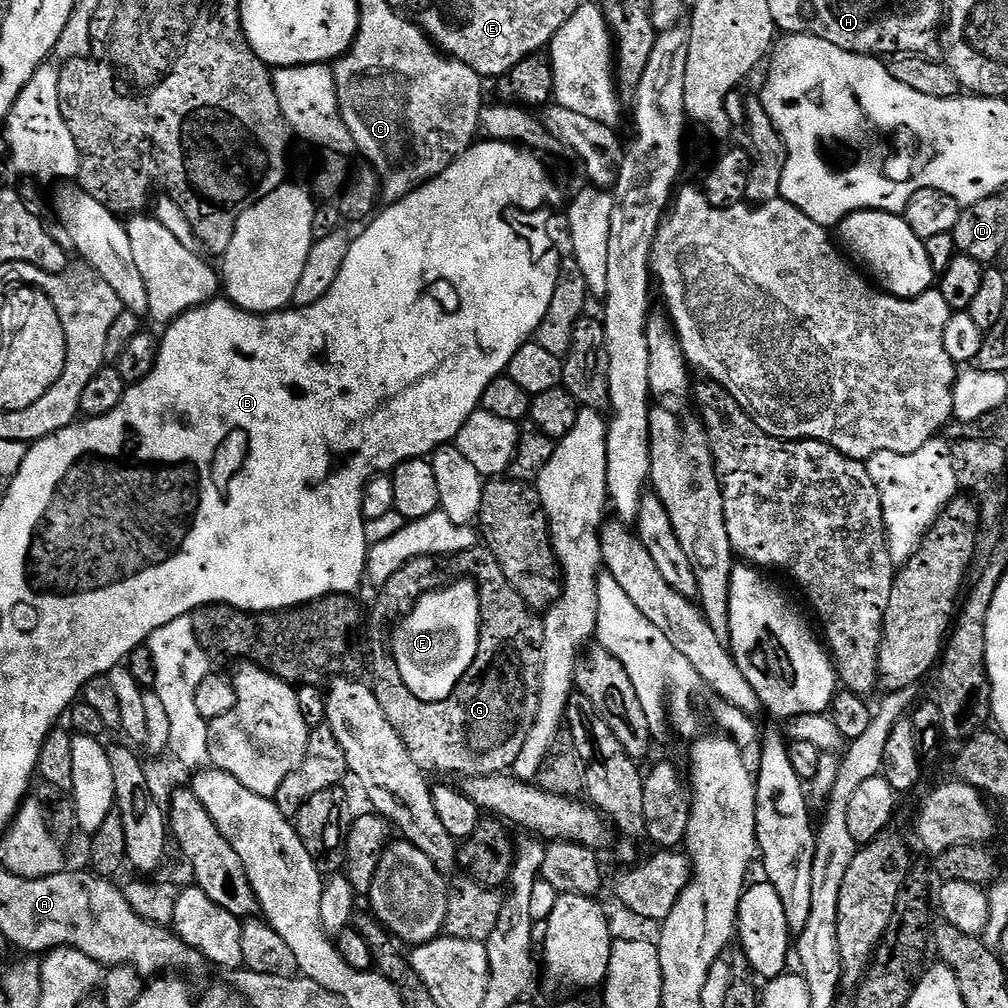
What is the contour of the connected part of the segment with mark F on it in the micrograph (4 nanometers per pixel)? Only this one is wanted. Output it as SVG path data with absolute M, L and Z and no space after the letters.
M456 578L426 593L395 625L390 651L402 682L422 702L442 702L450 698L478 654L480 592L475 581Z

